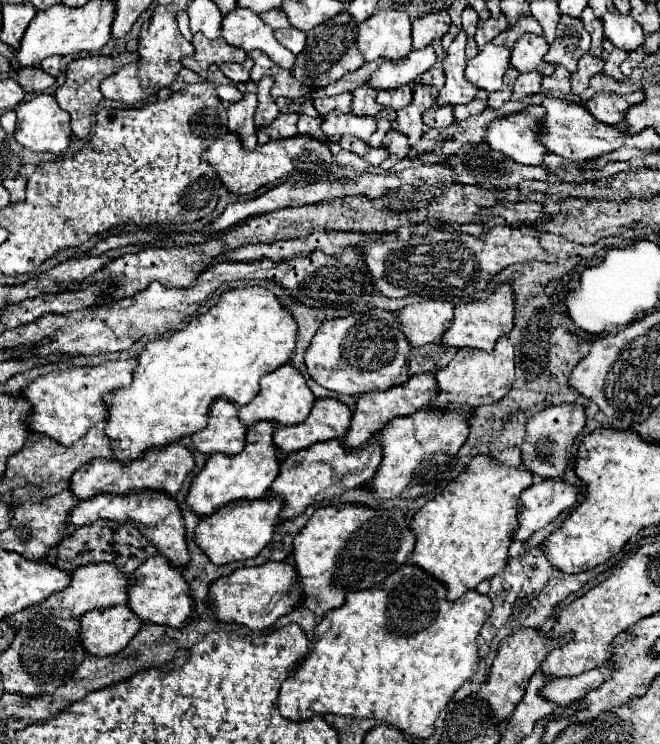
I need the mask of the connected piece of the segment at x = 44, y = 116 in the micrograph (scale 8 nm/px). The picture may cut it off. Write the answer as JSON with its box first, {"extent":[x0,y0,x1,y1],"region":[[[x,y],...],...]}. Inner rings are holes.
{"extent":[15,93,71,155],"region":[[[40,93],[35,99],[21,103],[15,107],[17,111],[17,129],[15,129],[15,139],[31,149],[31,151],[49,151],[53,155],[63,155],[65,149],[69,147],[71,141],[71,127],[69,127],[69,113],[63,111],[55,97],[50,94]]]}

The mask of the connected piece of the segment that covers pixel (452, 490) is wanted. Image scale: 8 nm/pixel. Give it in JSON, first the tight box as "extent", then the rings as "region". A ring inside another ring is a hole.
{"extent":[409,457,533,601],"region":[[[475,457],[465,467],[465,471],[451,481],[441,495],[425,503],[413,517],[411,529],[415,531],[415,549],[409,557],[409,565],[417,565],[425,569],[431,577],[437,577],[447,589],[449,601],[457,601],[463,593],[475,589],[483,579],[489,579],[501,573],[507,565],[507,549],[511,545],[511,535],[517,529],[517,511],[519,511],[519,495],[523,489],[533,485],[533,475],[523,467],[507,467],[491,457]]]}

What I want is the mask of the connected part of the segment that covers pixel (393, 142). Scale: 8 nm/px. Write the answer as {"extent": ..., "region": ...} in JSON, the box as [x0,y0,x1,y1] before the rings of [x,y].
{"extent":[381,131,409,161],"region":[[[389,131],[381,143],[383,149],[389,151],[389,157],[391,161],[401,161],[405,159],[405,155],[409,153],[409,143],[407,143],[407,137],[401,137],[401,133],[397,131]]]}

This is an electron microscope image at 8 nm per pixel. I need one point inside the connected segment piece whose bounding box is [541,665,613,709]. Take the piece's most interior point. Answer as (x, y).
(563, 691)

